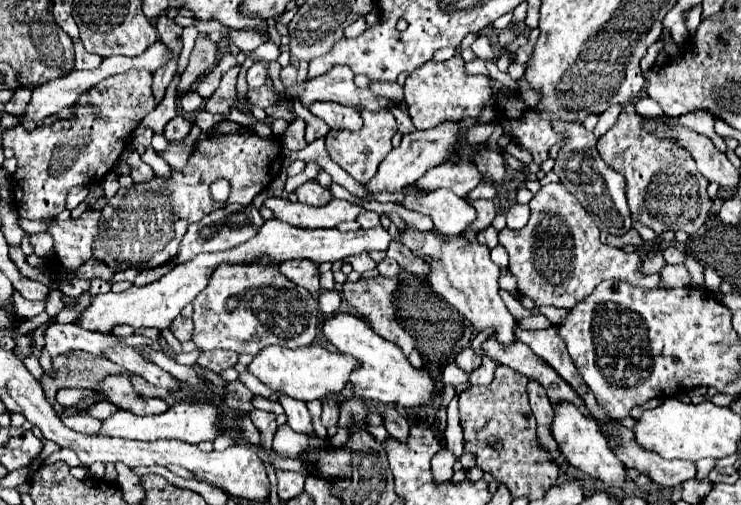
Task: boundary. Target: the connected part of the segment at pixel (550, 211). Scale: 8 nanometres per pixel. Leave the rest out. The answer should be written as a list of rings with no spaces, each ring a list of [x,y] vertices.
[[[550,183],[540,187],[532,197],[530,221],[524,229],[500,231],[500,245],[510,255],[510,271],[518,279],[518,291],[530,297],[538,307],[554,305],[562,309],[572,309],[576,303],[586,299],[594,287],[608,279],[620,279],[628,283],[638,283],[640,287],[654,289],[660,283],[660,275],[640,275],[636,267],[640,265],[638,253],[624,253],[622,249],[612,249],[602,245],[598,239],[598,227],[584,207],[568,193],[562,183]]]

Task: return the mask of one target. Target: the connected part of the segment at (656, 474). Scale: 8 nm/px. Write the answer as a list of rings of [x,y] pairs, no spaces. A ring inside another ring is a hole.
[[[614,423],[608,435],[616,435],[616,439],[620,439],[622,443],[620,447],[614,449],[622,465],[626,469],[636,469],[638,473],[646,475],[652,483],[658,483],[662,487],[674,487],[686,479],[696,477],[696,463],[666,461],[666,459],[660,459],[660,455],[652,455],[650,451],[636,447],[636,443],[632,443],[632,435],[628,435],[628,429],[618,423]]]

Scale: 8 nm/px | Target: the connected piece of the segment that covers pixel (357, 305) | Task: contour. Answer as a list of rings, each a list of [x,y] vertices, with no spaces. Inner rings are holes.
[[[378,275],[378,277],[368,277],[368,279],[360,279],[360,281],[356,281],[356,283],[346,281],[346,283],[344,283],[344,289],[342,289],[342,295],[344,295],[346,303],[348,303],[350,307],[354,307],[356,315],[358,315],[358,317],[364,317],[364,319],[368,321],[368,325],[372,327],[374,333],[378,333],[380,337],[384,337],[384,339],[388,339],[388,341],[400,345],[402,351],[404,351],[406,355],[410,355],[412,349],[414,349],[414,339],[412,339],[412,335],[396,321],[396,313],[394,313],[394,307],[392,307],[392,295],[394,295],[394,291],[396,291],[396,287],[398,287],[398,281],[400,281],[398,277],[382,277],[382,275]]]

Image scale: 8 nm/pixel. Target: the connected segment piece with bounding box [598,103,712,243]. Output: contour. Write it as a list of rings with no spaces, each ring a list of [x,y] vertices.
[[[632,103],[622,107],[618,121],[598,139],[598,151],[614,171],[626,177],[626,197],[632,219],[644,223],[658,235],[654,243],[660,243],[660,237],[666,231],[684,231],[692,235],[704,225],[712,207],[706,193],[708,179],[700,175],[696,163],[692,163],[686,151],[672,147],[672,143],[664,139],[652,139],[652,135],[640,131],[640,113],[636,113]]]

